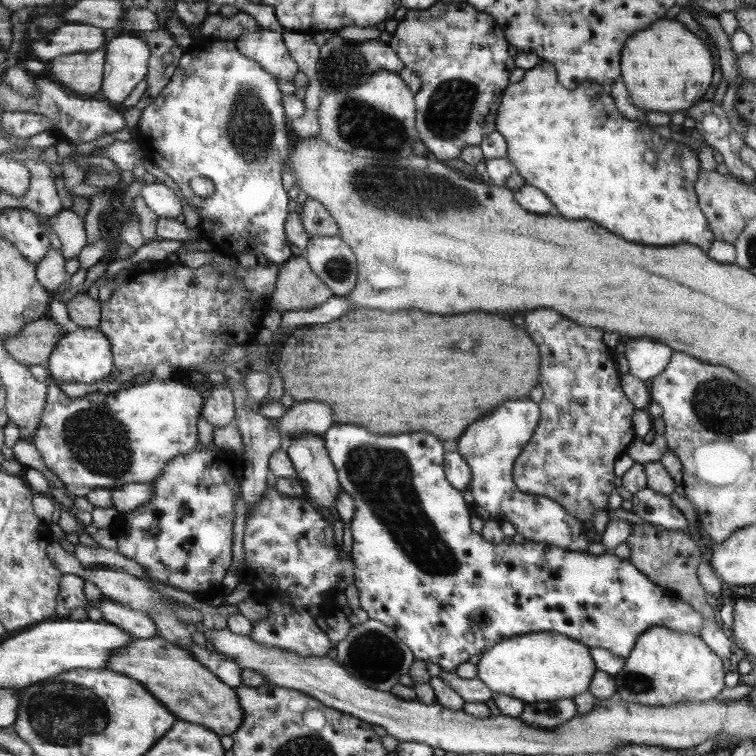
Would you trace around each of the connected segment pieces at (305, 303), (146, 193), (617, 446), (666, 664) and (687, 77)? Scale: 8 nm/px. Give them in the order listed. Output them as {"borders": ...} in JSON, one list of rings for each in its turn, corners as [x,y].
{"borders":[[[[303,256],[287,260],[280,267],[278,286],[271,295],[271,310],[282,311],[312,310],[335,297],[327,285],[311,269]]],[[[164,183],[144,184],[140,192],[148,208],[159,218],[176,219],[182,214],[180,197]]],[[[534,310],[526,318],[526,330],[536,338],[540,354],[544,354],[540,364],[539,384],[543,398],[539,403],[542,416],[531,441],[523,448],[515,462],[516,486],[524,493],[546,495],[555,499],[568,514],[592,524],[595,514],[607,509],[610,497],[615,492],[615,462],[626,454],[628,445],[637,438],[632,428],[634,405],[622,391],[620,373],[616,371],[615,351],[608,347],[600,328],[580,326],[562,314],[548,310]]],[[[651,626],[651,629],[640,634],[635,649],[632,649],[622,672],[612,675],[616,681],[617,701],[632,702],[644,706],[668,706],[698,700],[715,699],[724,688],[724,662],[708,647],[700,636],[695,634],[680,635],[665,626]]],[[[660,19],[655,25],[651,25],[647,30],[635,33],[634,37],[627,41],[621,55],[622,73],[620,76],[626,84],[626,88],[630,90],[632,104],[638,106],[640,110],[666,112],[668,115],[676,112],[684,113],[688,106],[694,106],[700,102],[702,96],[706,96],[706,92],[709,92],[710,78],[714,76],[712,58],[713,56],[710,56],[706,44],[696,34],[682,28],[682,24],[678,24],[675,19]]]]}

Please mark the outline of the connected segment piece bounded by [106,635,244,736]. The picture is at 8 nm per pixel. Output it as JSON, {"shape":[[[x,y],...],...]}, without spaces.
{"shape":[[[159,635],[133,640],[112,654],[106,669],[136,679],[143,683],[168,710],[174,710],[178,720],[199,723],[220,736],[232,735],[243,724],[244,709],[237,690],[228,686],[213,671],[208,670],[190,652],[176,647]]]}

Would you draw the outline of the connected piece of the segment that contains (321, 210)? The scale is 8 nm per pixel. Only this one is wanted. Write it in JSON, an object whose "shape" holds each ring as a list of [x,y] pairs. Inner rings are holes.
{"shape":[[[308,198],[299,209],[301,221],[312,237],[333,237],[339,235],[339,225],[331,211],[318,200]]]}

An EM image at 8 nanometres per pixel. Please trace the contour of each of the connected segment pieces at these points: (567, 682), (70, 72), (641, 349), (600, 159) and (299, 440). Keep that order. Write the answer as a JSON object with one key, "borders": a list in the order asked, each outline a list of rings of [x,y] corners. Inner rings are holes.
{"borders":[[[[556,632],[522,634],[508,638],[482,653],[478,678],[493,693],[522,699],[525,703],[572,699],[590,689],[596,673],[591,648]]],[[[100,48],[56,58],[51,62],[50,72],[57,82],[63,83],[69,90],[93,95],[103,87],[106,62],[106,49]]],[[[638,338],[630,340],[624,345],[624,355],[630,363],[630,373],[634,377],[650,382],[671,362],[674,350],[662,342],[650,340],[650,338]]],[[[541,61],[526,70],[521,82],[507,87],[499,106],[497,131],[508,142],[508,160],[516,164],[526,184],[544,190],[544,194],[556,202],[564,218],[592,220],[612,230],[612,234],[628,238],[628,242],[648,246],[677,246],[678,242],[688,242],[705,251],[711,249],[715,233],[695,191],[700,172],[696,154],[688,144],[652,132],[651,125],[646,122],[626,120],[616,110],[610,92],[599,83],[587,81],[571,90],[559,82],[558,71],[552,63]]],[[[304,433],[290,440],[290,445],[285,450],[298,473],[298,478],[302,480],[302,488],[308,493],[309,502],[317,508],[328,508],[334,510],[335,503],[339,495],[343,492],[342,484],[339,482],[338,471],[335,463],[331,461],[328,454],[326,442],[321,435]]]]}

